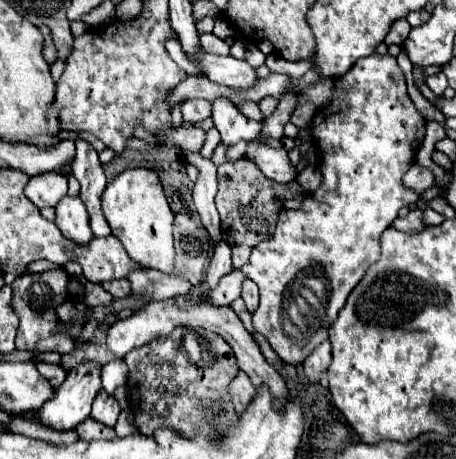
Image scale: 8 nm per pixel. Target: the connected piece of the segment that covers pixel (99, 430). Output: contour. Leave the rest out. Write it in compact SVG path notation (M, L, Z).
M87 417L79 427L75 427L75 433L79 435L79 441L93 441L93 439L117 439L117 433L113 427L107 427L91 417Z

